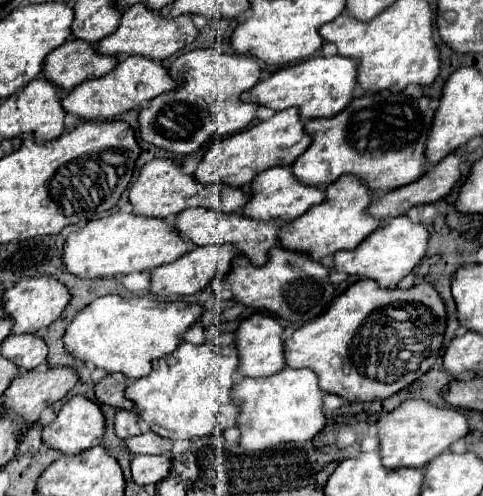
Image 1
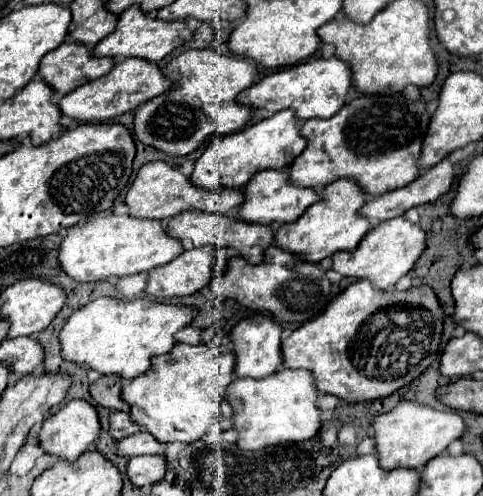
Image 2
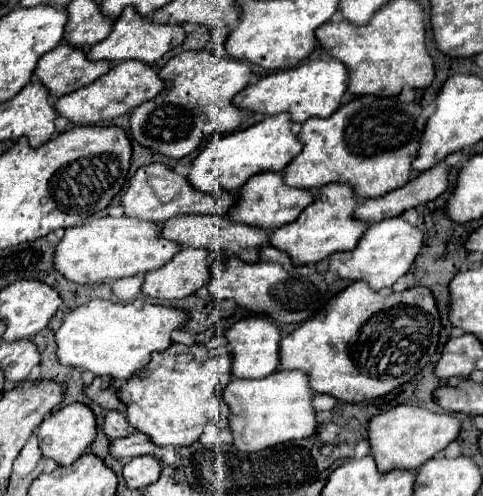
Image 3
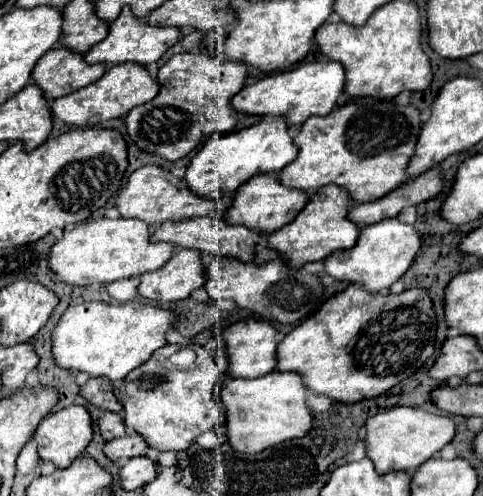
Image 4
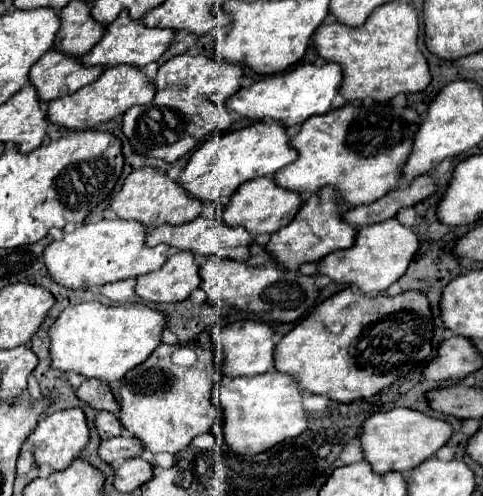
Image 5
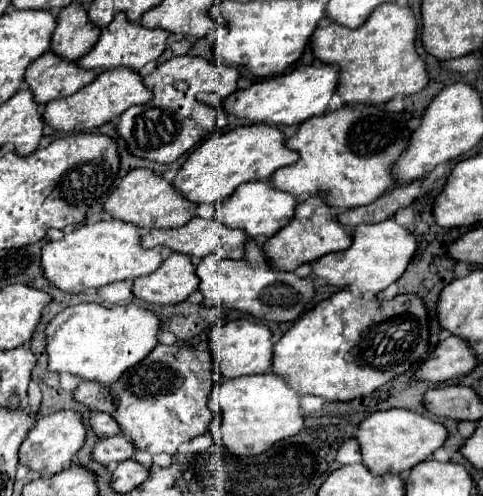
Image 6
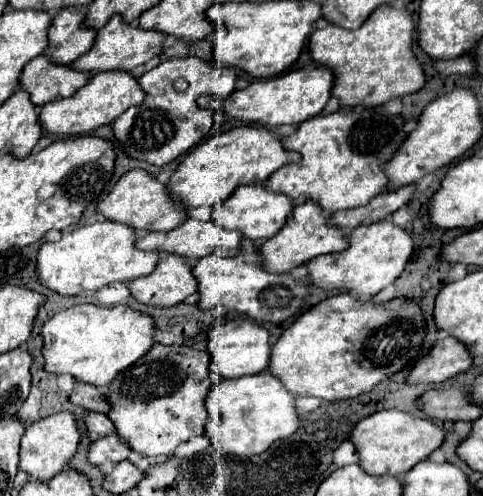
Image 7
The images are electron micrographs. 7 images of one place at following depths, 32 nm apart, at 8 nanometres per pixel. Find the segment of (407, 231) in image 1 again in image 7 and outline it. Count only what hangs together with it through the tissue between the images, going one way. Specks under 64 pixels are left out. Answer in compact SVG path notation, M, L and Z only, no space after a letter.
M382 220L368 226L356 226L354 230L348 232L348 240L350 240L350 246L346 250L320 256L306 264L310 282L314 286L354 292L358 294L358 298L370 300L404 272L406 262L410 260L414 252L412 236L390 220Z

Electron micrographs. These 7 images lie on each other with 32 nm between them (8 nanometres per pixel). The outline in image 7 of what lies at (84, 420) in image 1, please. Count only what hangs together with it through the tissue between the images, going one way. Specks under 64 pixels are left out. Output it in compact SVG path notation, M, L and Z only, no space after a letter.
M58 412L34 422L20 442L20 468L38 480L50 480L62 470L68 470L70 458L76 454L82 440L82 428L72 412Z

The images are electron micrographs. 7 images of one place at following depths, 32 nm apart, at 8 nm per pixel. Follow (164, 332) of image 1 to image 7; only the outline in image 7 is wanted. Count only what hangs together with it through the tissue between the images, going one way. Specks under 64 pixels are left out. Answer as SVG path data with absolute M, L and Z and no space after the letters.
M78 304L72 308L66 308L62 312L58 312L56 316L52 316L44 328L42 328L42 336L44 336L44 358L46 364L44 368L48 372L54 374L72 374L74 378L88 382L88 384L96 384L96 386L108 386L124 368L136 364L136 360L140 360L152 346L154 346L154 318L138 312L132 306L96 306L96 304Z

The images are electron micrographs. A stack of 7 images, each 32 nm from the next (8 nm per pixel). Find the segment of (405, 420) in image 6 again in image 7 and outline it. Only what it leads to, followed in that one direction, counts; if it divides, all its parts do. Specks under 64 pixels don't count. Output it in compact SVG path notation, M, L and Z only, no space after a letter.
M382 410L360 420L354 426L350 440L356 444L356 450L360 454L360 466L368 474L402 476L410 468L414 468L418 462L426 460L436 448L440 448L444 442L444 436L446 432L440 426L436 426L432 420L418 418L402 410Z

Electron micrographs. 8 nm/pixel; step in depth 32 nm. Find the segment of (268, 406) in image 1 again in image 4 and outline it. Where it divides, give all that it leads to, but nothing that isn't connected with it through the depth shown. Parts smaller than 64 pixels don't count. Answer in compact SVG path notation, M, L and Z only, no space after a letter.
M274 370L268 376L254 380L224 380L224 388L220 388L220 404L228 408L226 430L232 448L242 454L258 454L280 442L306 436L312 430L312 410L306 400L308 388L298 372Z

